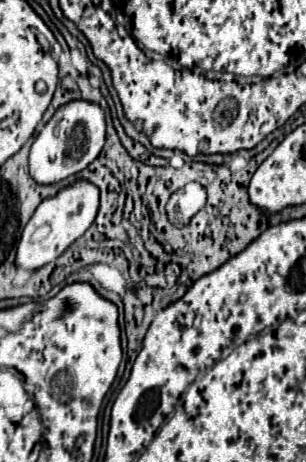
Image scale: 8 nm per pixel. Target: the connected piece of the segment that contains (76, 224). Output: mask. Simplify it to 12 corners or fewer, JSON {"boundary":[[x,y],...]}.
{"boundary":[[74,180],[44,198],[22,232],[16,266],[56,260],[94,222],[100,190]]}

